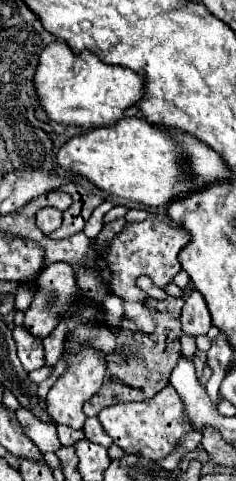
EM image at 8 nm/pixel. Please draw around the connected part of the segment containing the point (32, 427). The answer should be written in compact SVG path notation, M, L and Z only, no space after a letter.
M19 408L17 410L17 422L21 424L25 436L29 436L33 440L33 444L43 452L57 452L61 448L61 442L57 438L57 430L55 430L55 424L43 424L39 422L31 412L29 408Z

